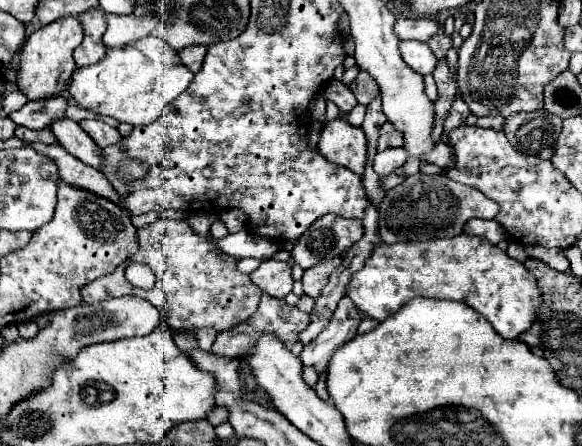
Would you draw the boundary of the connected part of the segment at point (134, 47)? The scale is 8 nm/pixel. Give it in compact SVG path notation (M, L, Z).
M146 36L124 48L108 48L98 66L76 68L72 74L72 100L100 116L112 116L118 122L152 124L166 104L176 100L192 82L194 74L180 62L176 50L156 36Z

